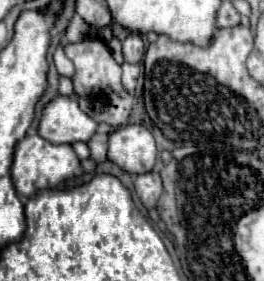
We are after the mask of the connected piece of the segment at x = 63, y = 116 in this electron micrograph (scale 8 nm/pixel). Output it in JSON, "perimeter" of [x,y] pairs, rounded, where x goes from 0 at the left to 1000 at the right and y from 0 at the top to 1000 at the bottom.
{"perimeter":[[[220,342],[174,370],[144,477],[197,512],[280,512],[333,505],[364,448],[371,441],[303,391],[288,349]]]}

